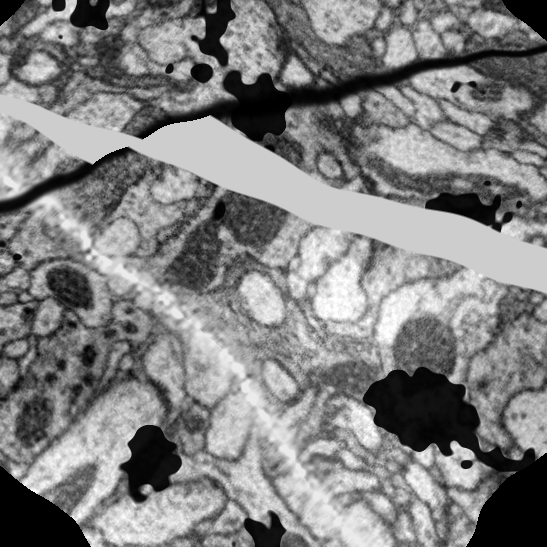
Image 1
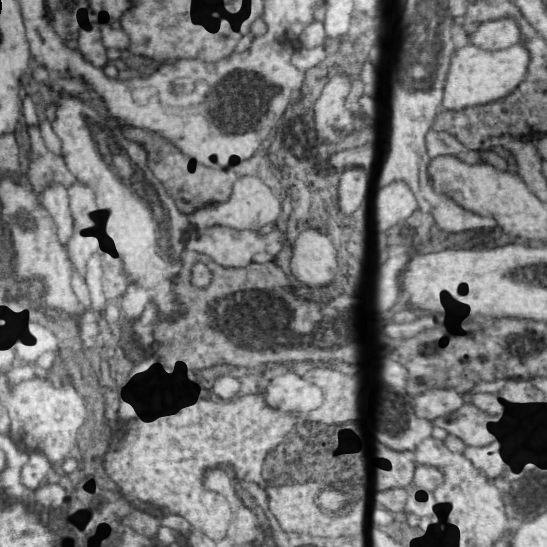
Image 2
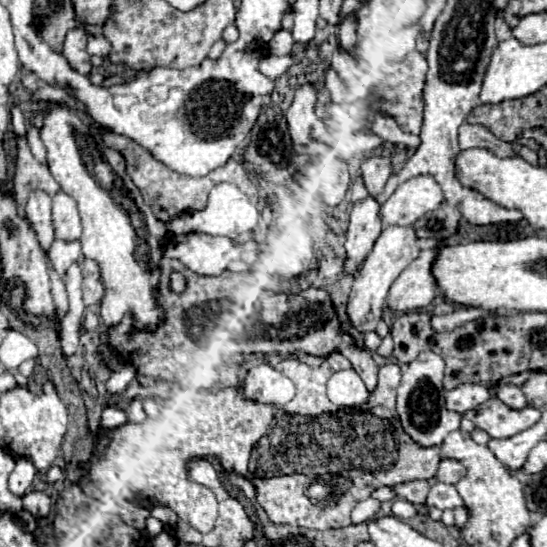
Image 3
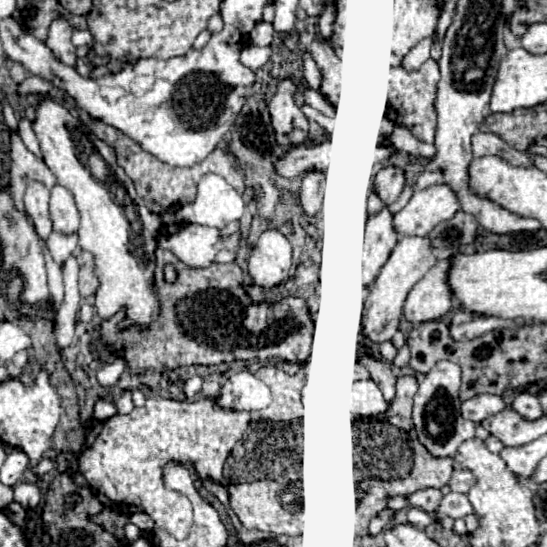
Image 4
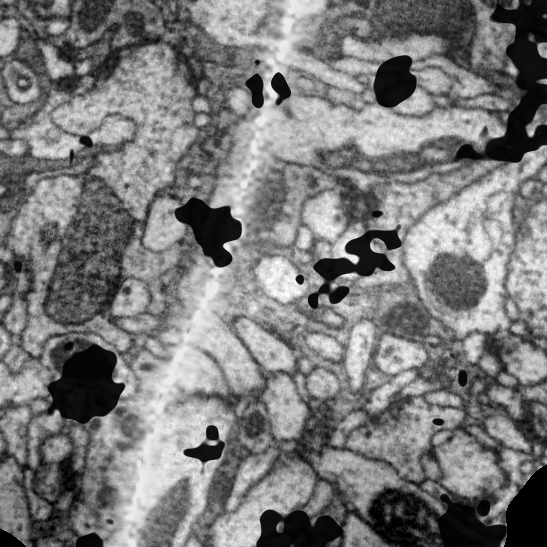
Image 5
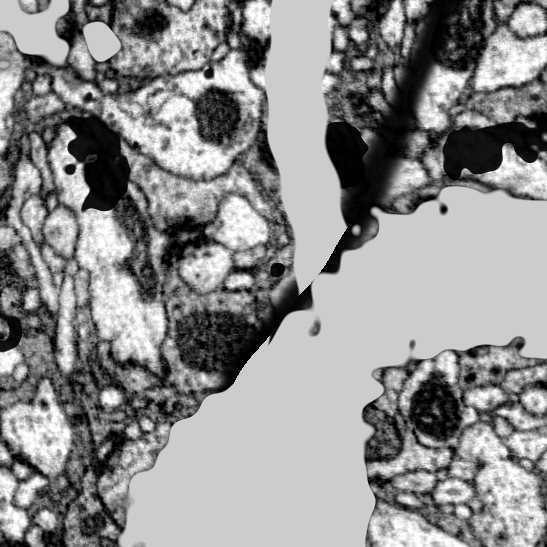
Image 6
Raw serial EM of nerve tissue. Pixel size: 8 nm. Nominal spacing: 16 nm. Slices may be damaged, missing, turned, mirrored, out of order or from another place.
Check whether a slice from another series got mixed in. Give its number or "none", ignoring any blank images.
none

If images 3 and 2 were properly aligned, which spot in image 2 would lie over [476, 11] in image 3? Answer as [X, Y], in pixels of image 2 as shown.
[433, 18]

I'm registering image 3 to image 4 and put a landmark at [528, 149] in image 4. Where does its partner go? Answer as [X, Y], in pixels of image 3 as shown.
[515, 140]

